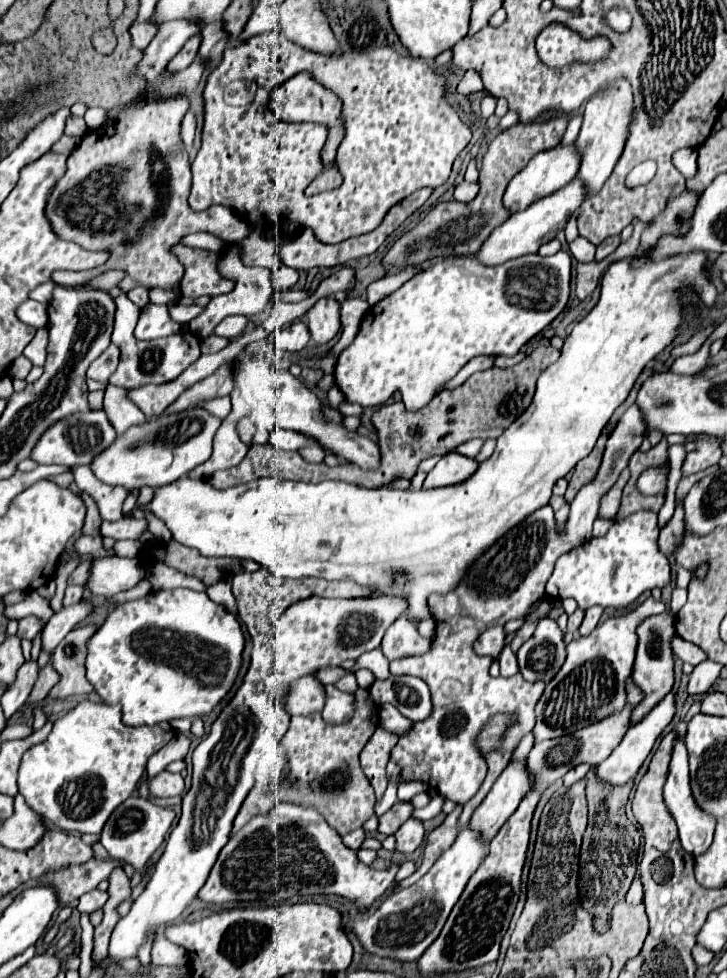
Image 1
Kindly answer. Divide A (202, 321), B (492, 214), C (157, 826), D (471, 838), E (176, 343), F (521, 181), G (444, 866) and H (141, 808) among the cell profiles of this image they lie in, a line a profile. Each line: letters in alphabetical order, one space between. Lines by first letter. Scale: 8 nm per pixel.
A
B
C H
D G
E
F

